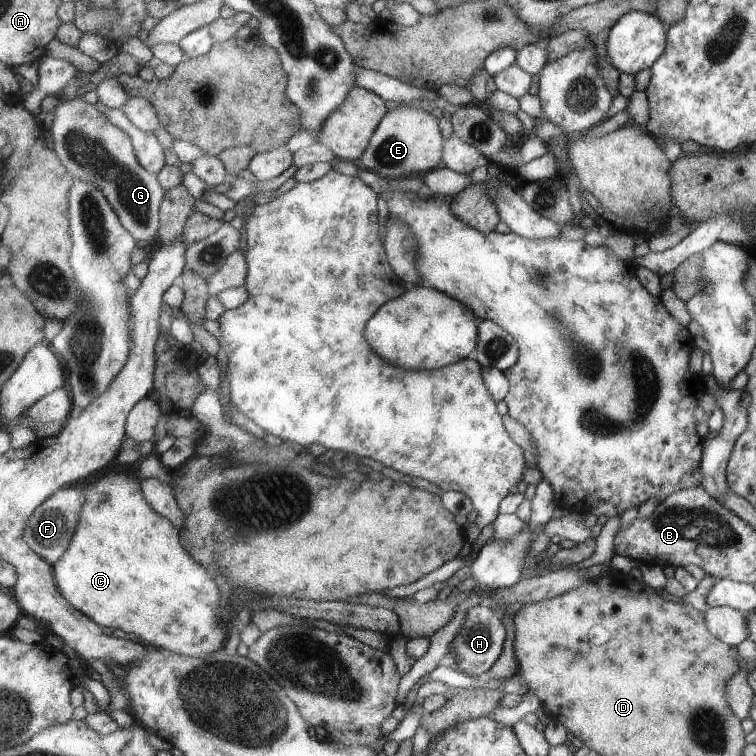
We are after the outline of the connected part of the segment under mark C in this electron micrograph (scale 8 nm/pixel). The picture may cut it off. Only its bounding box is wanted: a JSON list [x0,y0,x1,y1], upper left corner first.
[53,472,229,658]

